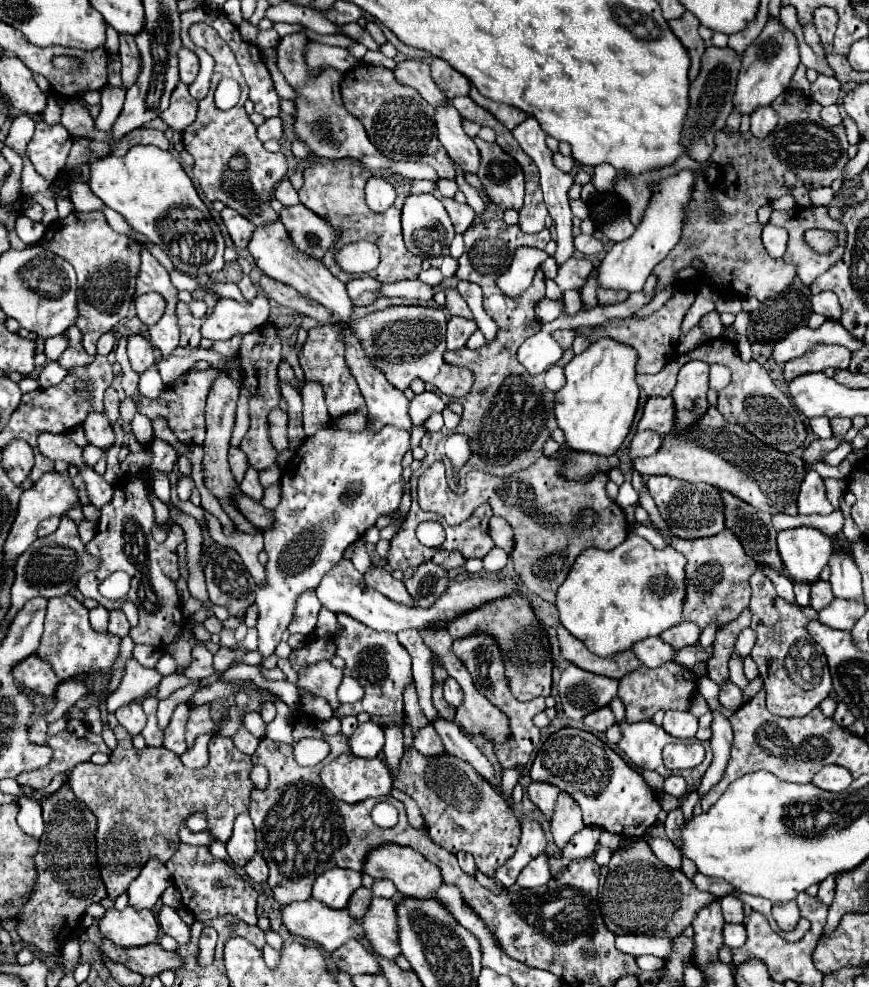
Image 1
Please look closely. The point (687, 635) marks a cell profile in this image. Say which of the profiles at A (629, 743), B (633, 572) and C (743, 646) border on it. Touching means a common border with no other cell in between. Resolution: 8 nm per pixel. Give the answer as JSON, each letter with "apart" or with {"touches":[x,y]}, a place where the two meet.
{"A":"apart","B":{"touches":[671,626]},"C":"apart"}

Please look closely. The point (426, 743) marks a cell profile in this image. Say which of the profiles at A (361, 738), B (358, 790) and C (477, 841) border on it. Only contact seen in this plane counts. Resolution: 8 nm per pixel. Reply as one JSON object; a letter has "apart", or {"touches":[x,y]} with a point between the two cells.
{"A":"apart","B":"apart","C":{"touches":[425,755]}}

